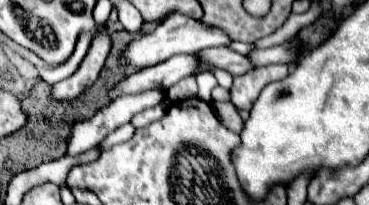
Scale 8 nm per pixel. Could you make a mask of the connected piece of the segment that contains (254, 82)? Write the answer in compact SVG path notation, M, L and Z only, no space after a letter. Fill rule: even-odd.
M267 65L251 69L249 73L235 77L233 89L231 89L231 101L237 109L251 109L253 101L259 97L261 89L269 85L271 81L277 81L281 77L287 77L289 67L287 65Z

